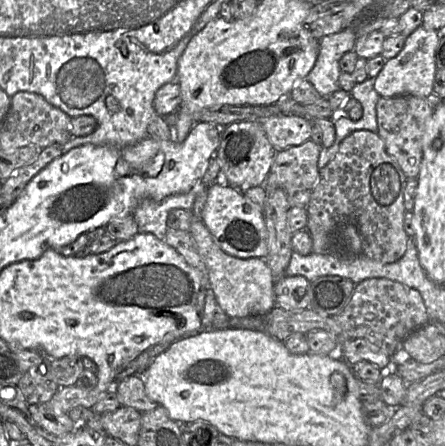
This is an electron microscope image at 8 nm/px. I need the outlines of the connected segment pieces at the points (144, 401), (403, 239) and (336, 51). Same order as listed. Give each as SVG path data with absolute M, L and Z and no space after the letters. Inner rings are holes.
M140 374L128 376L113 388L121 406L132 407L141 413L151 411L158 406L147 394Z
M357 130L346 136L339 145L335 156L319 170L318 181L312 191L306 207L308 222L306 230L312 237L313 251L320 254L338 254L341 256L364 255L381 263L393 263L399 260L407 249L409 236L404 230L404 191L407 177L396 160L385 148L382 138L375 132ZM353 225L361 239L359 253L349 252L339 238L341 228Z
M343 29L329 36L324 36L319 40L317 60L307 75L306 80L308 80L323 97L329 96L340 89L338 84L338 79L341 74L339 61L343 54L354 50L356 40L357 36L351 29Z

